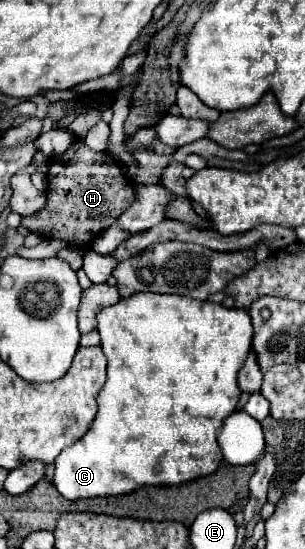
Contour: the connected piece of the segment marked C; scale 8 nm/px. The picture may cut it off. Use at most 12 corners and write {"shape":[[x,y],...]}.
{"shape":[[143,292],[97,314],[99,412],[67,500],[223,460],[249,312]]}

